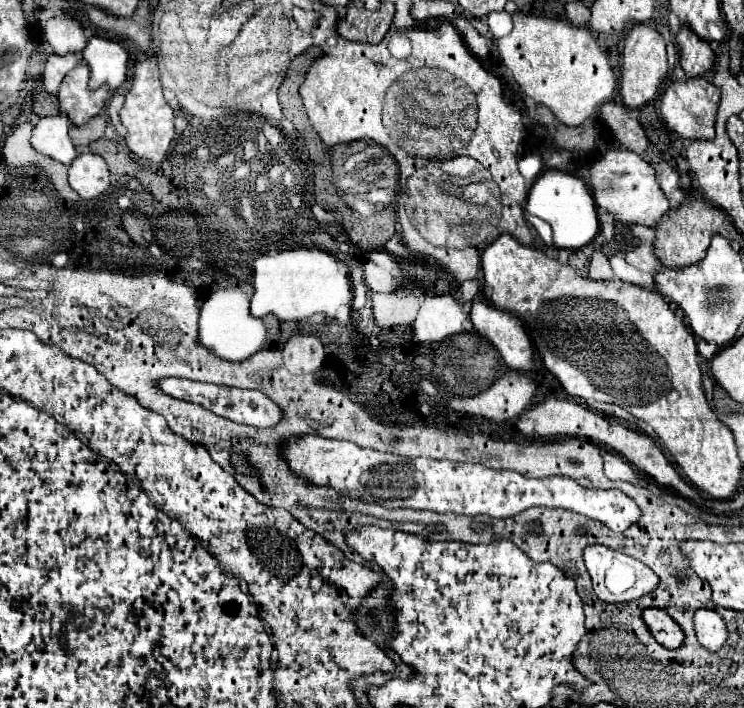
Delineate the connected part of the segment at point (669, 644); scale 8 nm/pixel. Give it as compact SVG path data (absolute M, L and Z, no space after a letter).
M649 607L643 611L643 619L649 627L649 631L653 633L653 637L667 649L679 649L685 643L685 633L681 631L681 627L663 611L663 609L655 609Z

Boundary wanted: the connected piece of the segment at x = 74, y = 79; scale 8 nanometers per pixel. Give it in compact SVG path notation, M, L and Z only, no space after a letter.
M81 63L71 69L59 87L59 109L69 115L75 125L85 125L91 117L95 117L109 97L109 87L89 89L89 65Z

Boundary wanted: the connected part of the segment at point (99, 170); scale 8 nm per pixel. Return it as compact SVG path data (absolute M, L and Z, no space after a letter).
M95 153L77 155L69 167L69 185L83 199L101 195L109 187L109 169L105 159Z

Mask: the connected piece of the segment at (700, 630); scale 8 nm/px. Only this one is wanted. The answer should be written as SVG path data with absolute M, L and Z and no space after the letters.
M699 609L695 613L695 631L701 645L709 651L719 651L727 639L725 623L721 621L721 615L717 611Z

